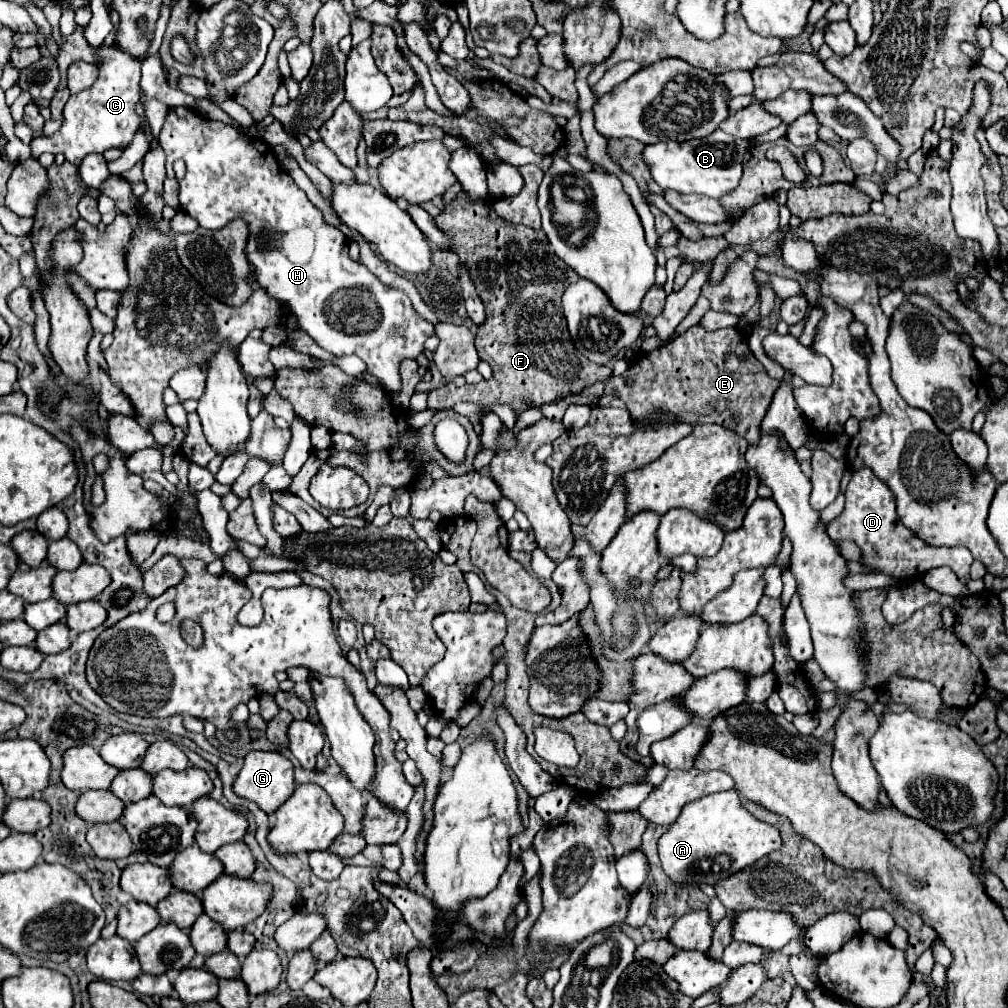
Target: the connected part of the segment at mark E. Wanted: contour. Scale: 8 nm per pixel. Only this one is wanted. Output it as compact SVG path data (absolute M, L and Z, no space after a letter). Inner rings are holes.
M692 325L684 335L676 337L672 343L666 343L664 347L646 353L646 355L638 355L628 371L620 377L610 377L610 381L604 383L594 383L590 387L586 387L580 395L572 395L566 399L560 399L556 403L550 405L542 405L542 413L546 419L552 421L560 421L566 407L570 403L580 403L580 405L592 405L594 397L602 397L602 395L614 395L618 399L622 399L632 415L632 419L642 419L648 417L648 423L658 423L658 419L662 415L678 415L678 423L718 423L724 425L726 429L736 431L738 435L742 435L748 443L758 443L760 437L760 423L764 419L764 415L768 413L770 401L774 391L778 389L780 381L772 379L762 365L758 363L758 359L752 355L750 347L748 347L748 339L744 337L744 333L738 327L728 327L728 329L718 329L718 331L704 331L700 325Z

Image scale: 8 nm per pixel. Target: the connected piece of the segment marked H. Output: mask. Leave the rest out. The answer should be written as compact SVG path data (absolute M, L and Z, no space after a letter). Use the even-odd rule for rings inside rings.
M172 107L172 109L168 111L158 141L160 141L160 147L162 147L164 153L166 153L166 171L168 171L168 177L172 177L172 163L174 163L176 159L184 159L184 163L186 163L186 175L178 181L178 183L180 183L180 205L182 205L182 209L184 209L190 217L194 217L194 219L200 223L200 227L212 229L212 231L224 227L224 223L230 221L230 219L234 219L234 217L246 219L246 223L248 223L248 227L250 227L248 245L246 245L246 257L248 257L250 265L252 265L254 271L256 271L256 277L258 277L260 287L266 289L272 297L276 297L282 305L288 305L290 311L298 317L298 327L304 329L322 349L326 349L326 351L330 351L330 353L334 353L334 355L358 355L362 361L366 361L368 373L372 373L372 375L376 375L380 381L384 381L386 391L390 391L390 393L400 391L400 375L398 375L400 361L404 361L404 359L408 359L408 357L412 357L412 359L418 357L418 353L424 349L424 341L434 333L434 325L428 323L426 319L422 319L422 317L414 311L414 307L412 307L412 303L410 303L410 299L406 297L404 291L384 287L362 263L350 259L350 255L348 255L348 239L346 239L336 227L330 227L330 223L326 223L326 221L322 219L322 211L318 211L318 207L314 207L314 205L310 203L310 199L306 197L306 193L286 175L286 171L282 171L282 167L280 167L280 163L276 161L276 155L274 155L274 151L270 149L270 145L264 143L264 141L260 141L260 139L256 139L256 137L244 135L244 133L240 133L240 131L236 131L236 129L232 129L232 127L220 123L220 121L210 121L210 119L206 119L206 117L202 117L202 115L196 115L196 111L194 111L194 109L188 109L188 107Z

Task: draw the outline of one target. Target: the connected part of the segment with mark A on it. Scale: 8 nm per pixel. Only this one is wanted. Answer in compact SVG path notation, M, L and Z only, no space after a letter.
M736 789L720 791L718 795L706 795L694 803L688 803L680 817L658 839L658 855L668 877L672 881L696 885L714 885L728 875L756 863L764 855L778 851L778 847L782 847L780 831L770 823L754 819L754 815L746 811Z

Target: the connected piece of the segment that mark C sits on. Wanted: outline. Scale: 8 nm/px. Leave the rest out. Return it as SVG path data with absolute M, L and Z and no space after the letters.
M114 45L94 47L94 53L98 57L100 71L96 83L78 95L70 95L64 107L64 125L58 133L32 141L34 159L42 153L62 153L70 163L79 166L88 153L104 153L110 147L124 149L138 131L140 117L136 113L136 105L140 99L138 81L142 61L126 57L126 53L122 53Z

